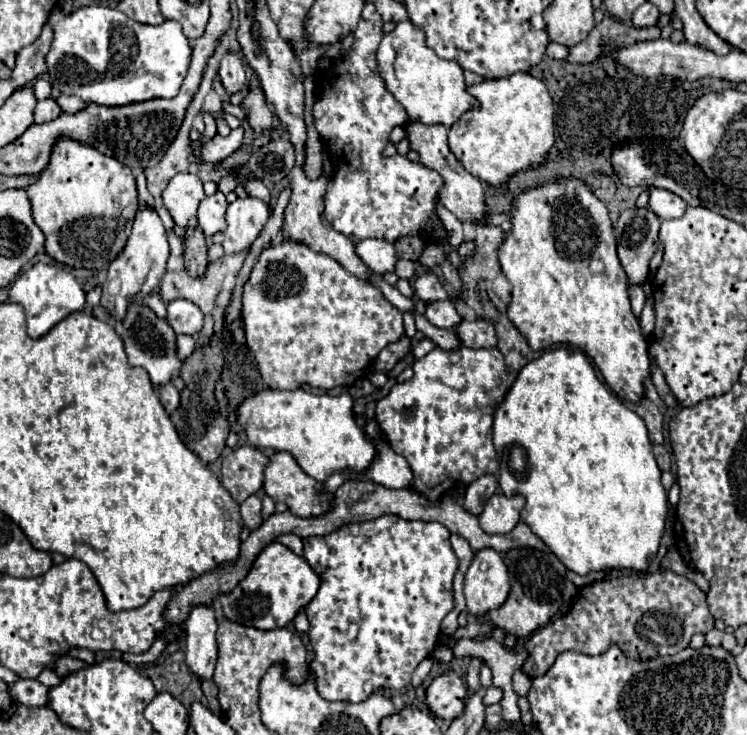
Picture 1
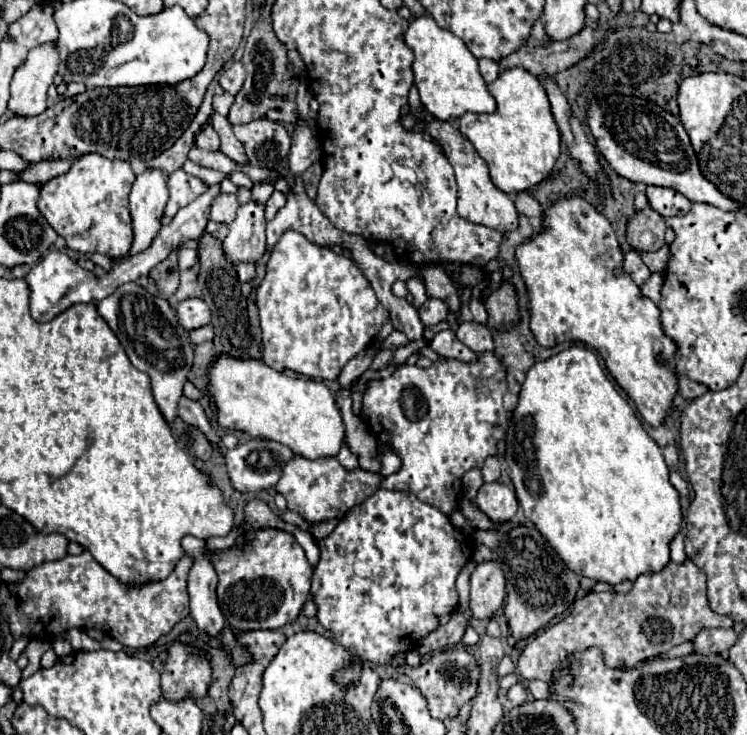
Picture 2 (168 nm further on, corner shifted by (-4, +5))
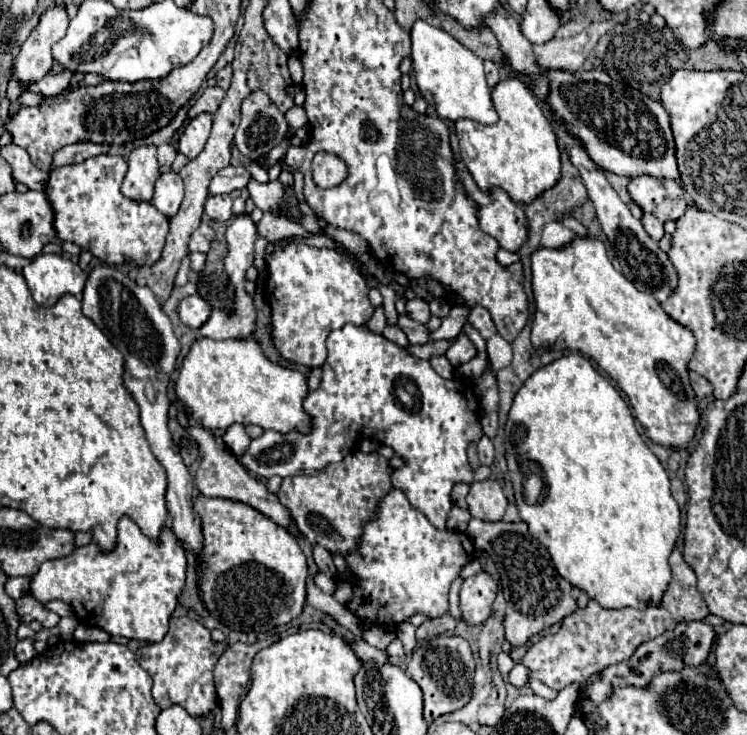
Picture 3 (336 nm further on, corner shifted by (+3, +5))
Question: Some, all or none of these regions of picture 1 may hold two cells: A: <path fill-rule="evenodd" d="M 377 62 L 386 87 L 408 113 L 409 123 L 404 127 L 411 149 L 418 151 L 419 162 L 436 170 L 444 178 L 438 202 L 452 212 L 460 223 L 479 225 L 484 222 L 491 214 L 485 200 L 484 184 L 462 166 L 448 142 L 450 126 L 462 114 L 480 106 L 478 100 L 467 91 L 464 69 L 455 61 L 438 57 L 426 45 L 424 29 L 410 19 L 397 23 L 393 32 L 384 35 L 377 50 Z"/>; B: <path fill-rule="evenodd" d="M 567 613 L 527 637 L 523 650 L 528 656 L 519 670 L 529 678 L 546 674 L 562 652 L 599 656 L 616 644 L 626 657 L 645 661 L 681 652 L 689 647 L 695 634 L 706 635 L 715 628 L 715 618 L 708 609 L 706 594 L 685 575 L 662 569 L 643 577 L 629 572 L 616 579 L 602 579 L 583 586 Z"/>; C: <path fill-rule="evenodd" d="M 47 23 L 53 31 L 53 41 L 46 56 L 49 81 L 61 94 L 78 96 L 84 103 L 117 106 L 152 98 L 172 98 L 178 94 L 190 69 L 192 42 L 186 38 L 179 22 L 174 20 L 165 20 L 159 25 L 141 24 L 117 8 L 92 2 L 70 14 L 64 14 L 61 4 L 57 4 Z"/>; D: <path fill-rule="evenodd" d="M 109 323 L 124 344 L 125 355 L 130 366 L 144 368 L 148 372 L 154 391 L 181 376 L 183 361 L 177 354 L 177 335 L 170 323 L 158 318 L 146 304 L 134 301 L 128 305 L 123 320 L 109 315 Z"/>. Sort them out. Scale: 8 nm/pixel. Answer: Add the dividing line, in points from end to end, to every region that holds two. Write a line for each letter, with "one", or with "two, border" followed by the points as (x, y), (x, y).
A: two, border (409, 121), (420, 121), (428, 124), (441, 123), (448, 129)
B: one
C: one
D: one

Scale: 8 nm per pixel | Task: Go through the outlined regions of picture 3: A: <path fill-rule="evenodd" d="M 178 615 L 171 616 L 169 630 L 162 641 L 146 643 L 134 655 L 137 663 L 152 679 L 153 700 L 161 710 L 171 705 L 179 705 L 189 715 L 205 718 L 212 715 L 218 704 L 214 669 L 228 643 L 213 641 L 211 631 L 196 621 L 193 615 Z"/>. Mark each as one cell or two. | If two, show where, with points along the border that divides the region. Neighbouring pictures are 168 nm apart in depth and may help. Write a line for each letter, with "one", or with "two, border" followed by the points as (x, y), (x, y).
A: one

